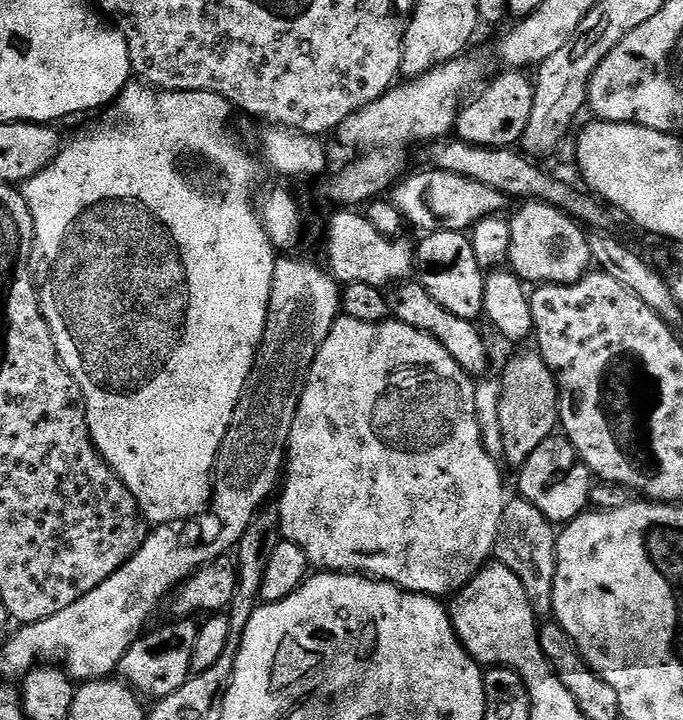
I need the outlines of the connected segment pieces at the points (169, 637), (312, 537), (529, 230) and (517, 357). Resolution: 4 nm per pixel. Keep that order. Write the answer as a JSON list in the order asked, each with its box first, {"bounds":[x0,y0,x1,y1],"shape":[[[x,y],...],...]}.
[{"bounds":[118,618,198,702],"shape":[[[176,618],[173,624],[164,624],[161,628],[145,631],[140,639],[135,640],[126,650],[118,669],[123,683],[135,690],[141,697],[153,696],[159,702],[165,696],[174,694],[193,675],[192,659],[198,624],[192,618]]]},{"bounds":[278,315,506,598],"shape":[[[345,315],[337,317],[301,388],[300,404],[296,408],[296,417],[290,430],[286,479],[279,493],[280,504],[278,503],[283,539],[297,544],[306,554],[309,565],[316,570],[371,576],[374,580],[385,580],[423,596],[448,598],[459,592],[489,563],[506,499],[504,480],[500,477],[501,465],[490,458],[490,454],[486,454],[482,446],[478,414],[474,406],[475,397],[476,384],[473,377],[464,372],[462,366],[458,366],[458,362],[450,358],[450,350],[446,350],[446,346],[442,346],[430,334],[419,332],[400,321],[366,323]]]},{"bounds":[507,202,593,285],"shape":[[[524,202],[510,216],[510,254],[507,267],[525,285],[573,284],[588,275],[593,267],[588,232],[560,208],[539,202]]]},{"bounds":[496,351,560,470],"shape":[[[539,351],[516,352],[508,360],[504,373],[498,377],[500,395],[496,398],[498,426],[502,436],[503,463],[518,470],[542,442],[558,428],[560,388],[556,385],[556,373],[551,372]]]}]

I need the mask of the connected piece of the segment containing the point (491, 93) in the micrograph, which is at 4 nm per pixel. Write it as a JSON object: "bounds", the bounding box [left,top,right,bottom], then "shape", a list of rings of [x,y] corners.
{"bounds":[455,70,534,148],"shape":[[[504,70],[501,76],[496,76],[488,84],[488,89],[477,100],[469,99],[456,113],[455,135],[465,140],[467,144],[473,144],[479,148],[510,148],[519,145],[526,130],[526,122],[530,122],[530,110],[534,110],[534,84],[528,80],[523,71]]]}

